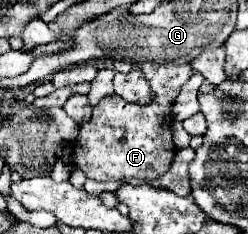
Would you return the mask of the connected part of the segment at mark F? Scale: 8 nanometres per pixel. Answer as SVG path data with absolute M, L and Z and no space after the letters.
M154 64L144 70L146 80L152 88L152 102L136 104L126 102L120 96L112 94L100 100L98 106L92 110L90 122L80 126L78 138L72 142L72 156L68 162L56 158L50 178L56 182L68 180L72 170L82 170L88 178L98 182L106 180L128 180L128 178L142 178L154 180L168 172L176 146L172 142L172 106L184 82L194 74L190 64Z

